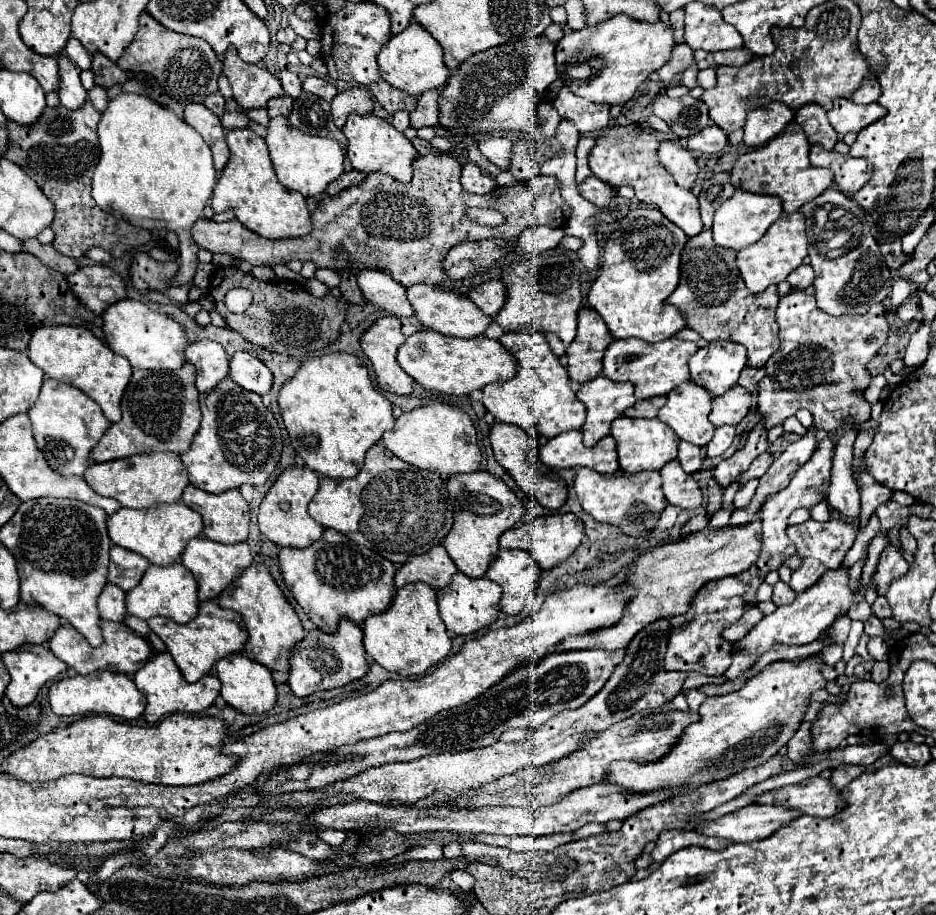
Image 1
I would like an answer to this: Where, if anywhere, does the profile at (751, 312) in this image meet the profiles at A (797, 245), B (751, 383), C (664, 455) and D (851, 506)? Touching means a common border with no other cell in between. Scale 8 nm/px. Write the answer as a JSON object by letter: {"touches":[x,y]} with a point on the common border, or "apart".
{"A":{"touches":[745,283]},"B":{"touches":[755,366]},"C":"apart","D":{"touches":[777,333]}}

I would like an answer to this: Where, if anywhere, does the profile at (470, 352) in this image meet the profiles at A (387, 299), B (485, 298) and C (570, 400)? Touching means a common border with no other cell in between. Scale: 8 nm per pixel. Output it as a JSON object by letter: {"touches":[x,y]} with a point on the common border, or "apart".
{"A":"apart","B":"apart","C":{"touches":[500,381]}}

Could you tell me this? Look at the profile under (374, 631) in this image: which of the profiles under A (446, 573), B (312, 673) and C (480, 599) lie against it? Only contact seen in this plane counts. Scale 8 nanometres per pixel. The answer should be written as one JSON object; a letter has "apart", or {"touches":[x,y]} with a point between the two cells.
{"A":{"touches":[418,581]},"B":{"touches":[362,643]},"C":{"touches":[439,614]}}

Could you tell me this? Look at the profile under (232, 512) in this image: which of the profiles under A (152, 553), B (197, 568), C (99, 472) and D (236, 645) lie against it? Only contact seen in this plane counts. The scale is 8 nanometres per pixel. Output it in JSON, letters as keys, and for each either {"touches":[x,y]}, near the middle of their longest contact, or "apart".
{"A":{"touches":[189,507]},"B":{"touches":[222,542]},"C":{"touches":[183,491]},"D":"apart"}

